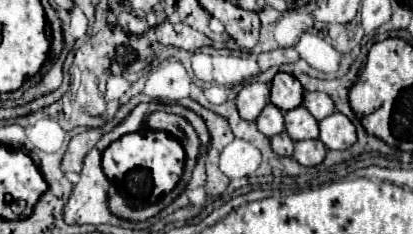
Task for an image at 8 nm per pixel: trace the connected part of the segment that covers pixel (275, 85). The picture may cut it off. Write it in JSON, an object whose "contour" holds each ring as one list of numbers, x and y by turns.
{"contour":[[279,72,271,82,271,102,281,110,293,110,303,104,301,82,285,72]]}

